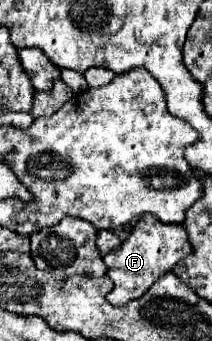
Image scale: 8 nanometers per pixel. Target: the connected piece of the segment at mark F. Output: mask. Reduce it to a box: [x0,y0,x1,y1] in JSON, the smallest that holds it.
[104,214,190,304]

